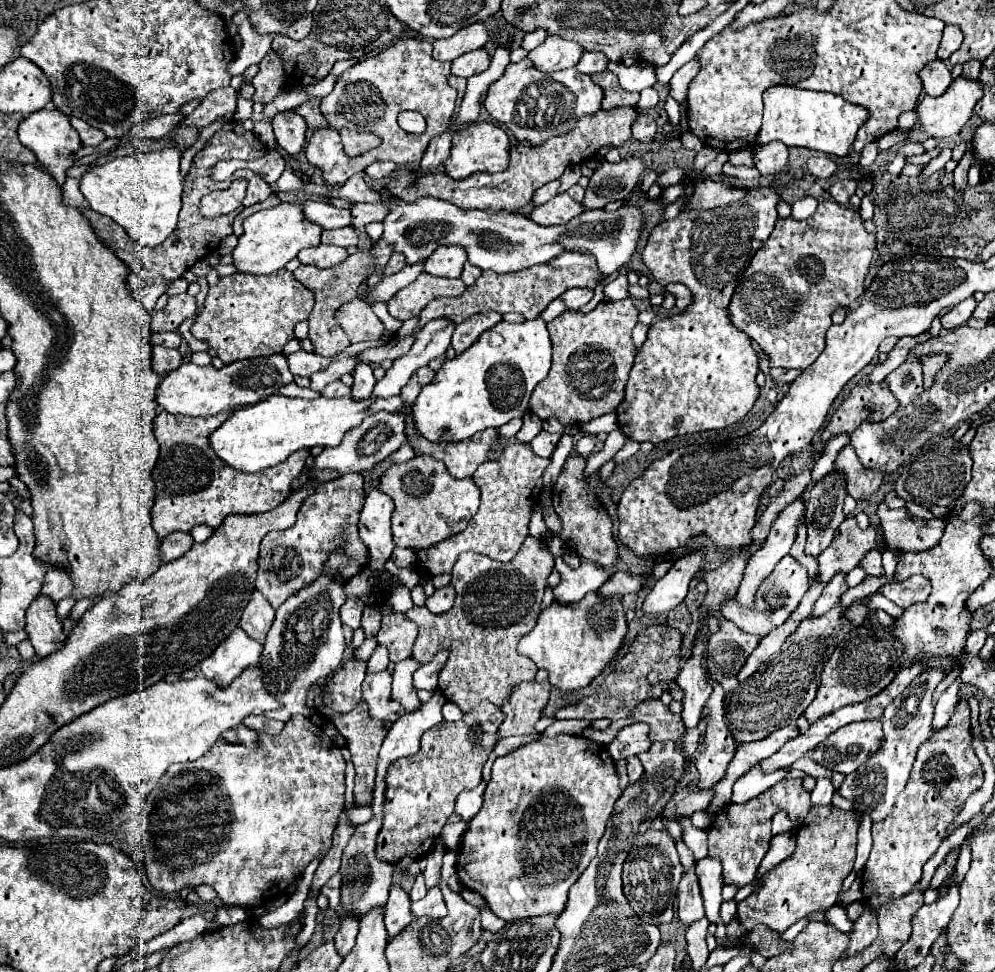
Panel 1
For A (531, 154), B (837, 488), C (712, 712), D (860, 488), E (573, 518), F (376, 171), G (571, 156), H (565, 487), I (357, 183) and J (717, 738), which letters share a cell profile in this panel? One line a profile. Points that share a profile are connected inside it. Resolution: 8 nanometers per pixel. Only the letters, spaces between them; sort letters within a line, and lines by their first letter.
A G
B
C J
D
E H
F
I

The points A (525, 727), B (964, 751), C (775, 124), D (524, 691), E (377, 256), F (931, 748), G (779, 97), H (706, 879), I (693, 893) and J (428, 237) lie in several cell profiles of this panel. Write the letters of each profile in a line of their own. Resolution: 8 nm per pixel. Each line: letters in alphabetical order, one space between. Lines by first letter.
A D
B F
C G
E
H
I
J

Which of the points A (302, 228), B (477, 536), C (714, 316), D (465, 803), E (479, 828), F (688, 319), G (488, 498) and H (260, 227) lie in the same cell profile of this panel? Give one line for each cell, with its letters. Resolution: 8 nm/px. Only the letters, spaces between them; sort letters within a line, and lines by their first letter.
A H
B G
C F
D
E

